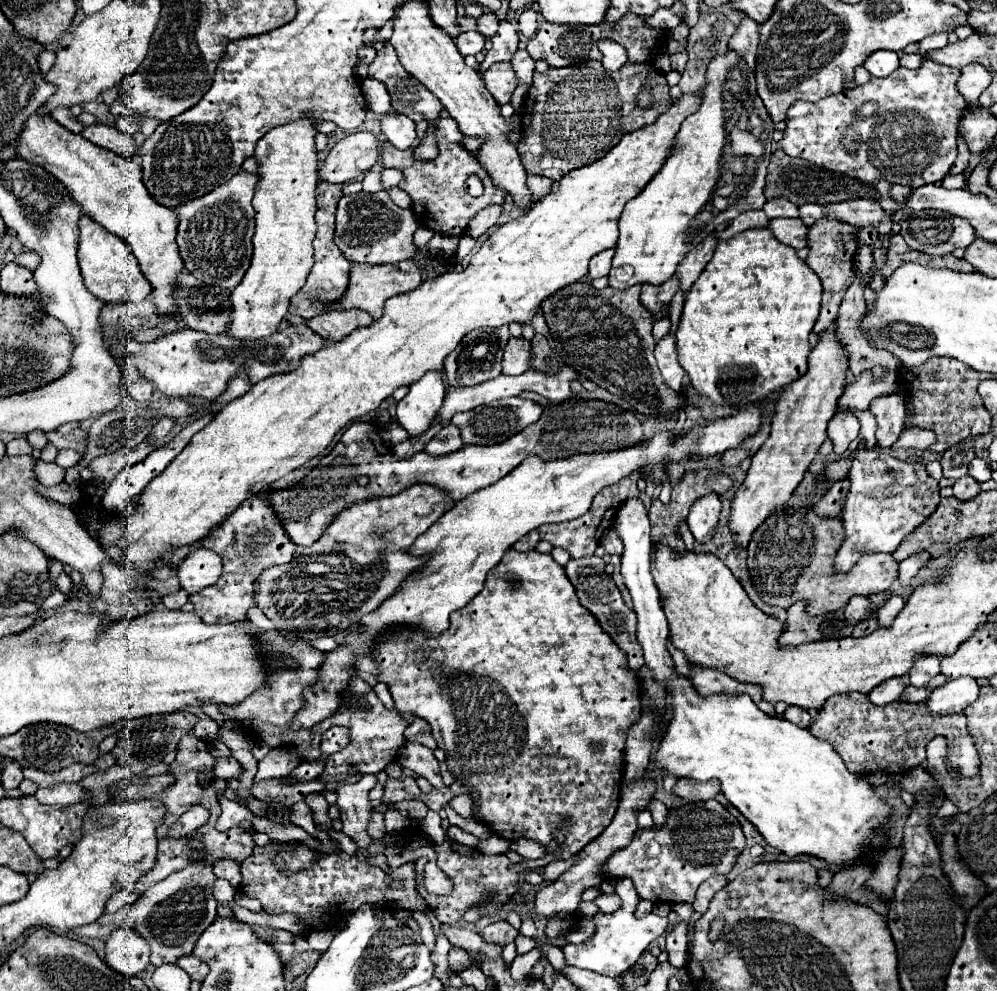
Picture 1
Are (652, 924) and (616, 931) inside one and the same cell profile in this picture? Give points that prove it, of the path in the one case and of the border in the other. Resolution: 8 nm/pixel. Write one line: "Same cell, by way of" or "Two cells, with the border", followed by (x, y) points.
Same cell, by way of (634, 928)

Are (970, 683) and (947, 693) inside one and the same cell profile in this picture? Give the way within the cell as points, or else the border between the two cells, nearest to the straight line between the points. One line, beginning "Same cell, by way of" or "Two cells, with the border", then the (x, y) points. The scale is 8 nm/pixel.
Same cell, by way of (959, 689)

